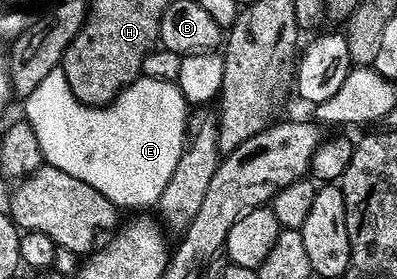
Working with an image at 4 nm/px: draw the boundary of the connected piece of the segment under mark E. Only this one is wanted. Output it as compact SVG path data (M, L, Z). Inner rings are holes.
M57 68L41 79L37 91L25 98L25 105L25 119L30 122L37 141L41 143L44 162L65 171L65 175L73 175L73 179L81 179L81 183L89 183L89 187L101 191L105 199L123 211L143 211L146 205L154 206L158 202L185 148L189 106L178 84L173 81L141 75L130 87L122 89L111 104L84 105L76 99L62 68Z

